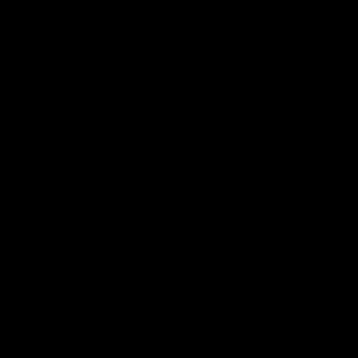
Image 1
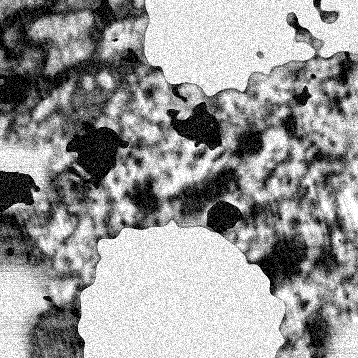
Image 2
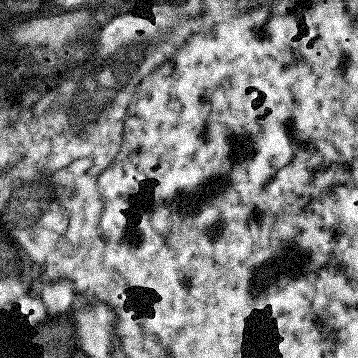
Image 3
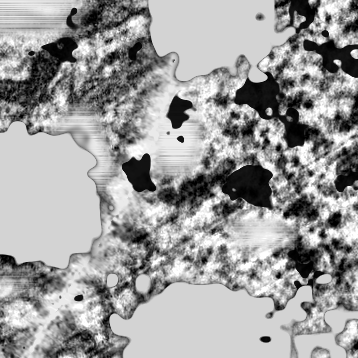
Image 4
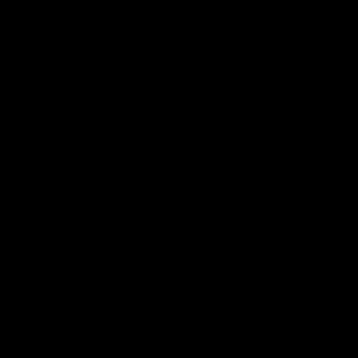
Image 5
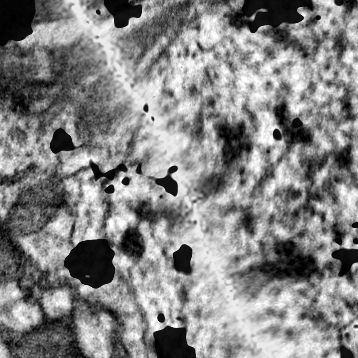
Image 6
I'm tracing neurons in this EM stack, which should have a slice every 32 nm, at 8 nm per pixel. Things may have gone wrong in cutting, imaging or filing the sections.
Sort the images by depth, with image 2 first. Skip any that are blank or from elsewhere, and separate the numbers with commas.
2, 3, 6, 4

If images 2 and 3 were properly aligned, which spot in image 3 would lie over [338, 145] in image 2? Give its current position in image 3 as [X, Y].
[345, 153]

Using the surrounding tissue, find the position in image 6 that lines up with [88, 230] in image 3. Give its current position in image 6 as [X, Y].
[91, 234]

